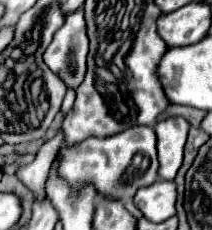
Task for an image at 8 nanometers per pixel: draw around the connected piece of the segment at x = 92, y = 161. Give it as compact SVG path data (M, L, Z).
M133 126L117 136L109 136L105 140L89 138L81 142L77 148L69 148L69 152L61 152L61 176L73 186L81 188L81 184L95 184L101 196L113 200L129 200L135 196L137 188L149 186L159 180L159 160L155 148L155 132L151 126Z

